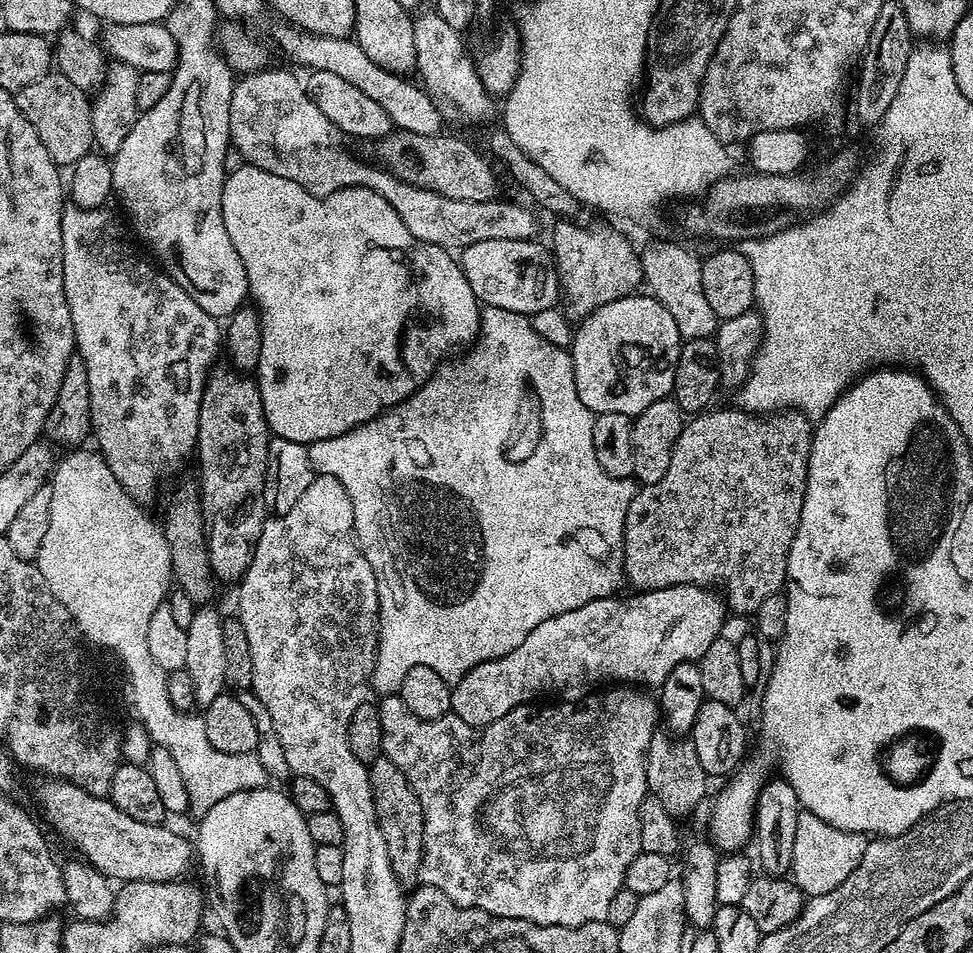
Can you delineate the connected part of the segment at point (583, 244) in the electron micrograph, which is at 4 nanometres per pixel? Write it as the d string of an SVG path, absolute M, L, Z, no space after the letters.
M560 222L560 260L564 260L564 280L568 280L568 288L572 292L580 292L580 288L588 288L592 296L604 296L608 302L608 296L622 298L620 292L624 288L631 288L633 292L641 287L644 279L643 270L640 268L640 258L637 249L632 249L632 244L616 228L611 228L608 224L596 224L593 228L579 228L576 222Z

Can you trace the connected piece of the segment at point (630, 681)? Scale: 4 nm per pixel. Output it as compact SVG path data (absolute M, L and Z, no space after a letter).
M675 584L674 586L670 586L669 588L659 588L658 590L650 590L649 592L637 591L636 596L620 596L621 594L613 594L611 596L607 596L605 600L595 600L594 602L590 602L586 606L578 606L578 610L566 610L566 614L558 614L554 618L546 618L546 622L538 622L538 626L534 626L534 630L530 630L530 634L526 634L525 640L522 643L513 643L511 647L507 649L502 655L499 656L496 660L487 660L486 662L482 662L474 666L473 668L468 669L468 673L464 675L456 684L451 685L452 691L452 707L451 707L451 715L455 716L457 720L461 720L462 722L466 722L470 726L474 726L475 728L484 728L490 722L494 722L498 718L502 718L502 714L510 714L510 710L514 710L520 704L526 704L532 701L535 701L537 698L544 697L536 697L536 696L544 696L547 692L553 692L553 697L559 698L561 701L566 700L578 700L581 696L585 695L593 686L591 684L596 684L599 680L608 680L604 682L623 682L628 686L648 686L644 684L653 684L653 686L659 686L666 682L666 674L670 674L670 670L674 670L674 666L678 666L679 664L690 664L693 662L699 662L702 658L702 654L706 654L706 649L710 646L710 642L714 642L715 640L721 639L720 631L722 630L722 626L724 625L726 619L726 601L721 595L719 591L713 590L711 587L702 585L702 584Z

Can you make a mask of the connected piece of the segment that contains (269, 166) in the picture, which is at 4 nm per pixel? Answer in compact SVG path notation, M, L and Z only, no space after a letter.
M269 66L263 72L250 72L241 75L232 85L230 98L230 134L231 147L240 153L241 161L252 164L256 168L266 170L278 178L290 178L290 182L298 182L310 194L325 196L334 194L343 188L369 188L374 194L382 194L390 206L398 212L398 218L406 222L406 230L414 234L422 242L430 242L439 248L462 250L474 242L487 239L513 239L514 241L531 240L537 234L538 226L535 216L524 206L497 198L490 202L458 202L458 198L446 198L442 194L434 194L434 190L426 190L422 186L412 186L410 182L402 182L386 168L381 168L375 162L363 160L355 156L347 148L345 137L314 106L314 102L304 89L304 80L284 68Z

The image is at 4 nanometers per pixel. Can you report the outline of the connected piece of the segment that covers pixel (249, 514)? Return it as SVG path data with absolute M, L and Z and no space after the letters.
M231 366L217 367L202 390L195 459L200 459L200 509L208 533L212 575L217 581L240 581L266 519L264 475L270 433L259 383Z

